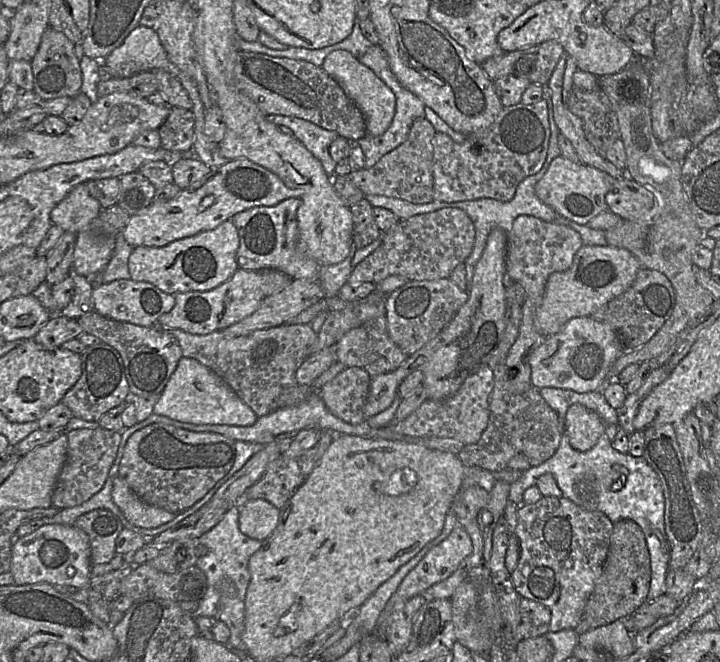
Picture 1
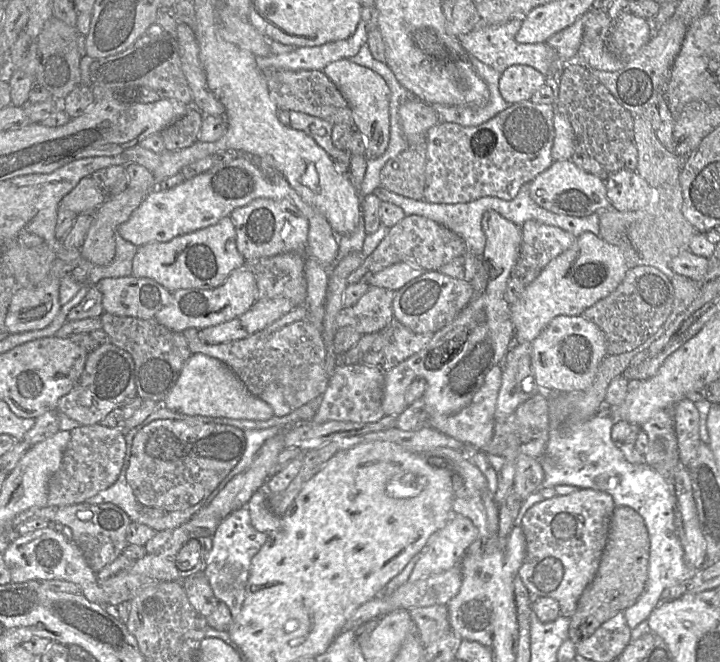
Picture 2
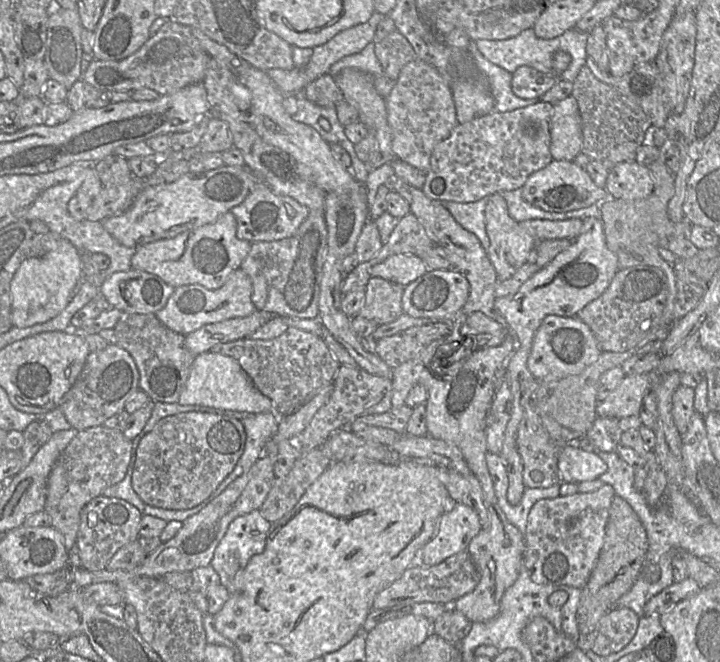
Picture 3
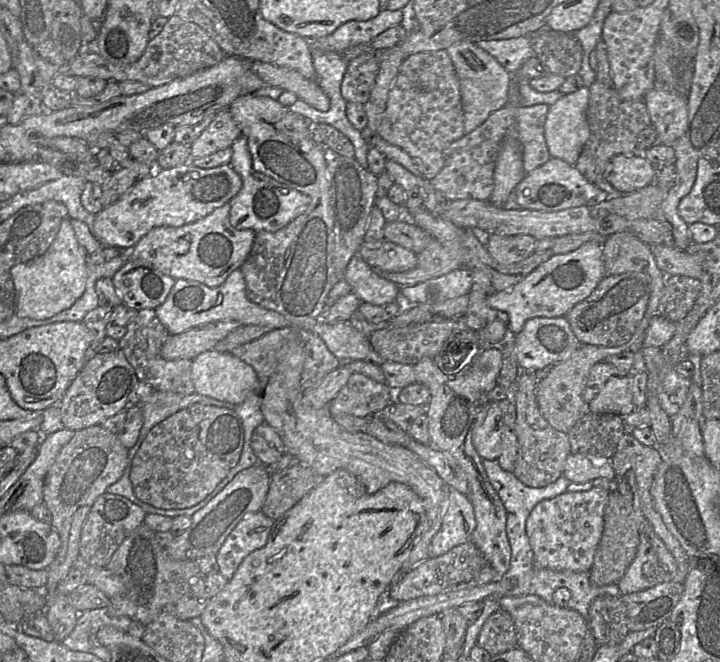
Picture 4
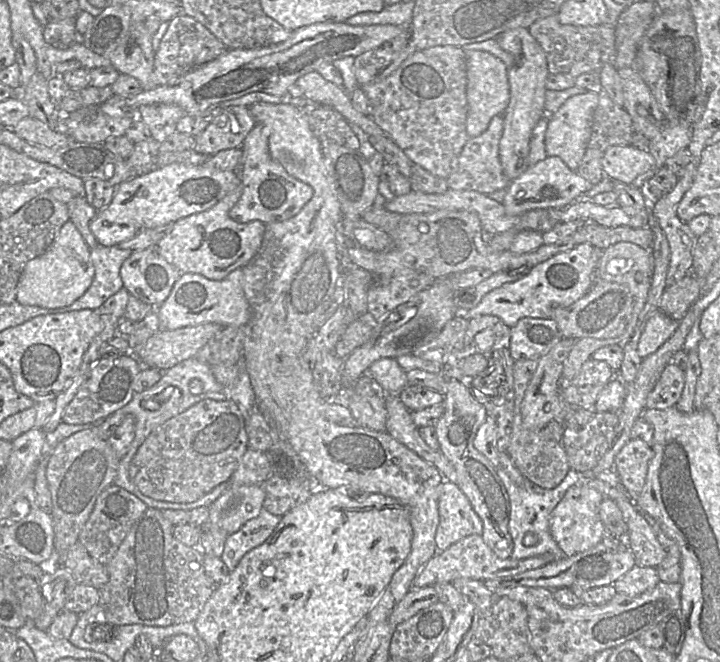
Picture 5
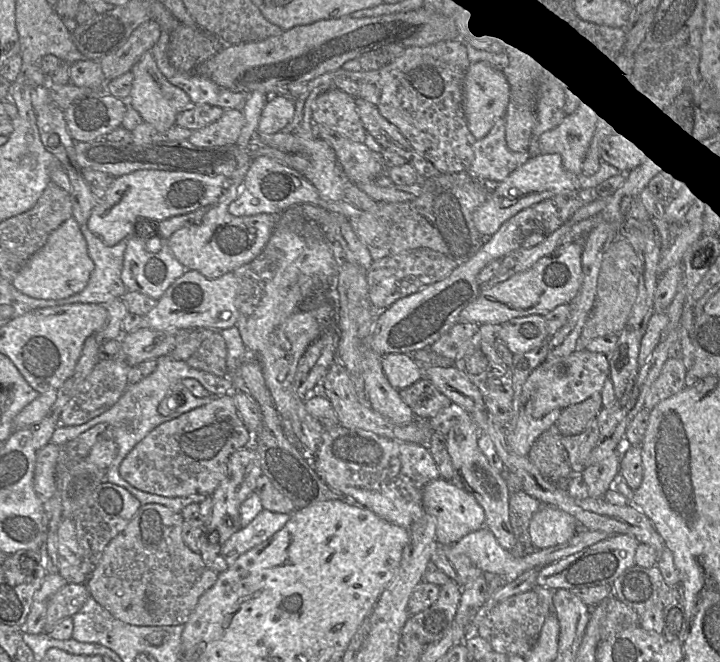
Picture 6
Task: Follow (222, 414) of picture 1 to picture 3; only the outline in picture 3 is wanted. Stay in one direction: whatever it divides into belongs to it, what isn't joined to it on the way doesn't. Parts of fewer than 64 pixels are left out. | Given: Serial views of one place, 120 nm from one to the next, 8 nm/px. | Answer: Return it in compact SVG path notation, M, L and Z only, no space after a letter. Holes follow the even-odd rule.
M211 351L195 356L178 403L181 405L201 405L252 414L274 411L270 399L258 390L251 378L235 359Z

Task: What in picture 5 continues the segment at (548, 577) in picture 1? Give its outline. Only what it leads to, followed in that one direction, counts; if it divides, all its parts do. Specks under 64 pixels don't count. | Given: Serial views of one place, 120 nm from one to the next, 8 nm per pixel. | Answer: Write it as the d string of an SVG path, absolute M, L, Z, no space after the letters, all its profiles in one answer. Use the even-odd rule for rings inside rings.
M583 481L571 486L550 516L550 532L564 556L584 552L606 537L606 529L599 517L599 506L605 496L588 487Z

